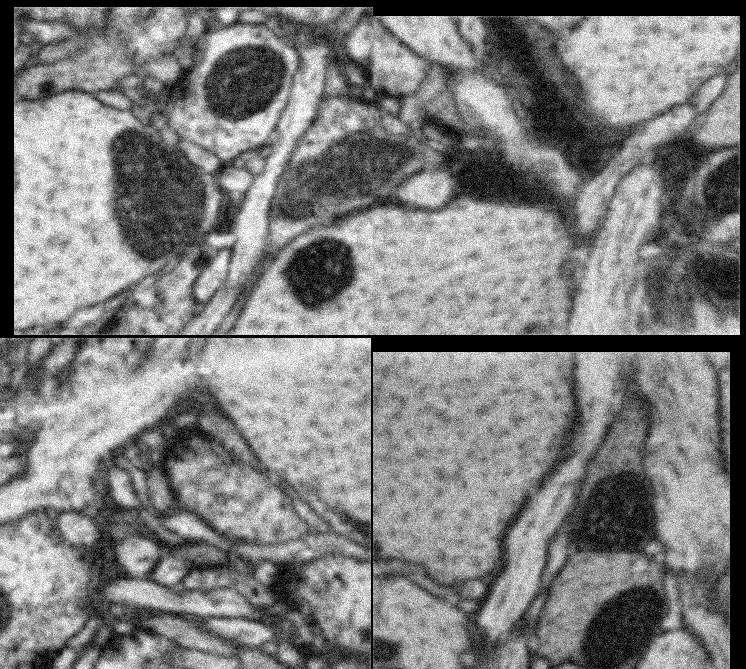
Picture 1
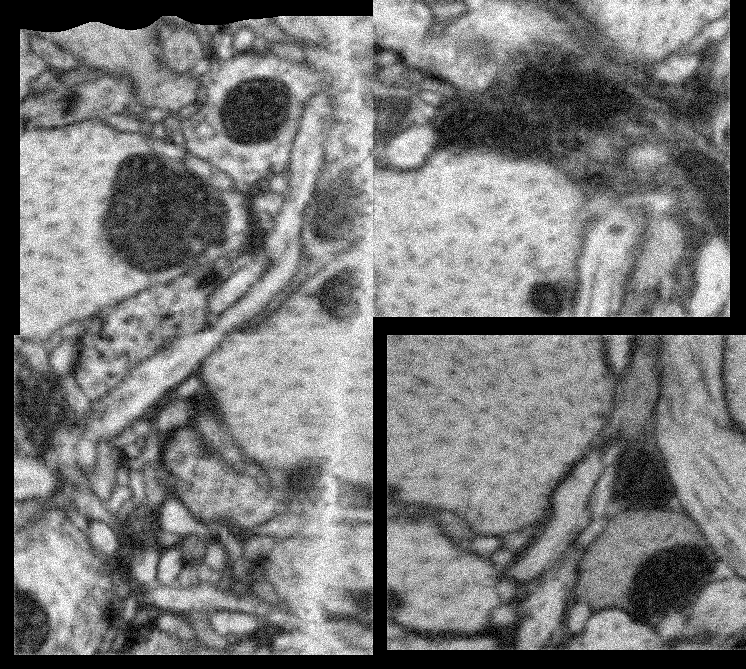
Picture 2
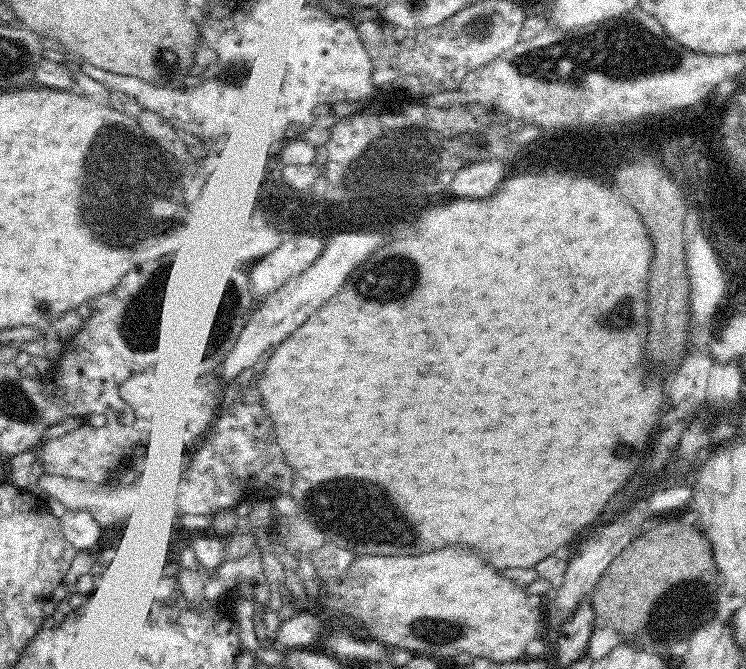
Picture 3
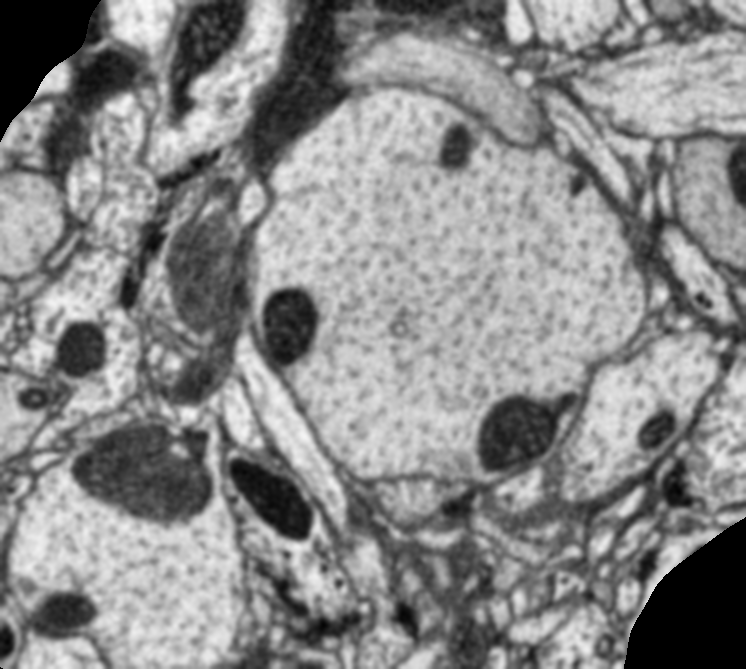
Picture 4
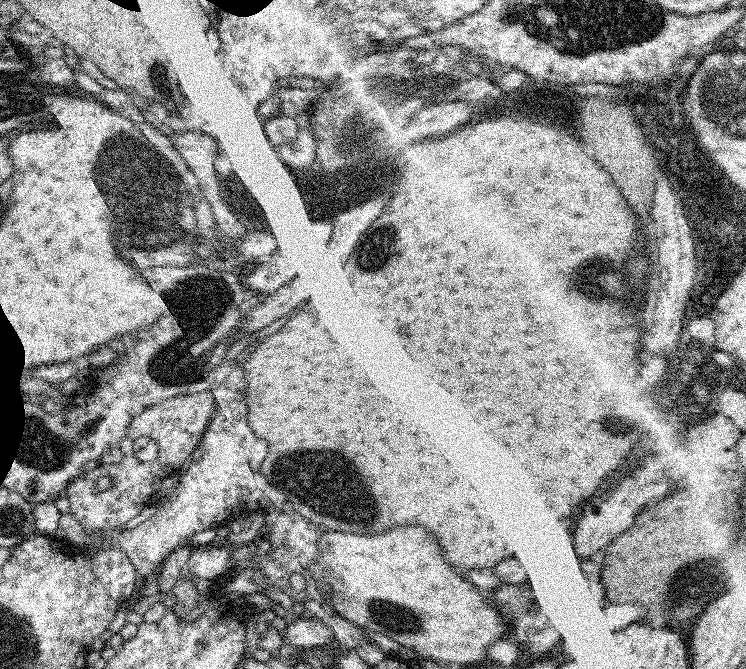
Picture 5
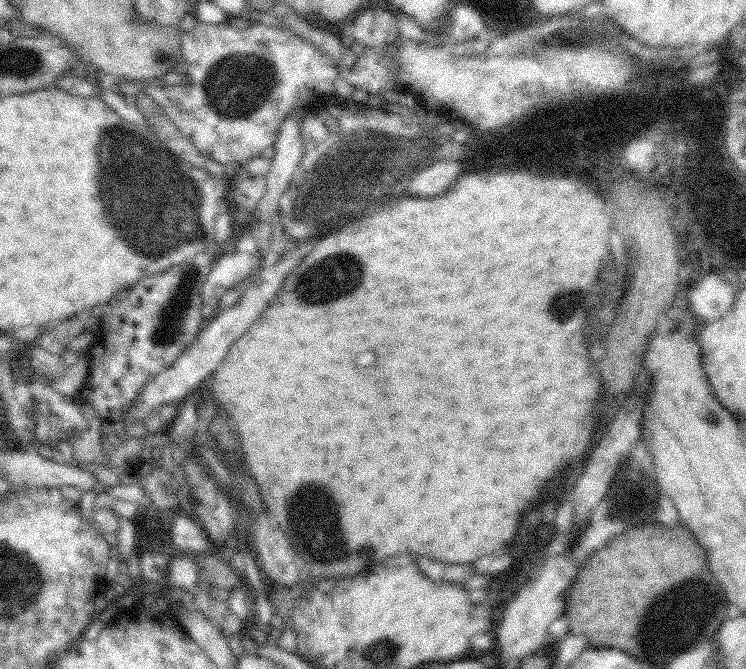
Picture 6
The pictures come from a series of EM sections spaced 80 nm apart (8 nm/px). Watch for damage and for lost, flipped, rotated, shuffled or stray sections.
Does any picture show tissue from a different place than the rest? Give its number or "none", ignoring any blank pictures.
none

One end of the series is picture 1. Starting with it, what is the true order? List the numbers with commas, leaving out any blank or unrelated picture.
1, 2, 6, 4, 3, 5

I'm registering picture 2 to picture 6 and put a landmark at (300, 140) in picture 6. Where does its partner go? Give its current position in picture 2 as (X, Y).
(319, 156)

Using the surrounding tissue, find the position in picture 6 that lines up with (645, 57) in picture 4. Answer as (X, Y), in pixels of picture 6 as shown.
(739, 447)

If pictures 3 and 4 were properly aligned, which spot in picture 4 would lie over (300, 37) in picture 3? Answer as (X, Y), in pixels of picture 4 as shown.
(63, 299)

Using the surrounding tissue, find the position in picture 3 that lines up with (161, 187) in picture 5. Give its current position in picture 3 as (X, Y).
(151, 182)

